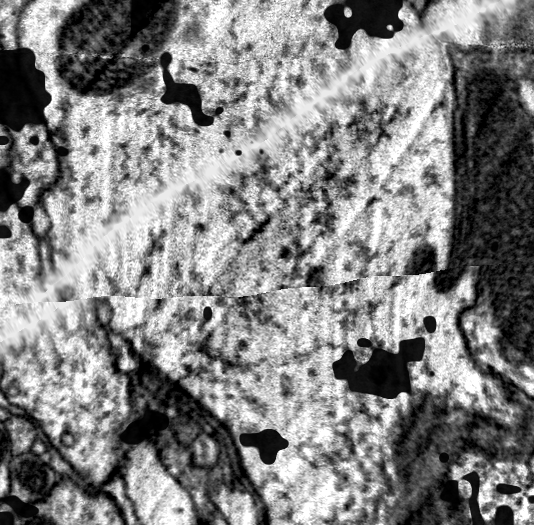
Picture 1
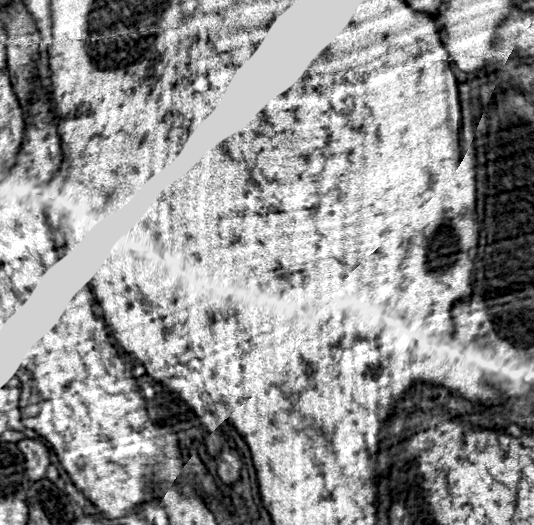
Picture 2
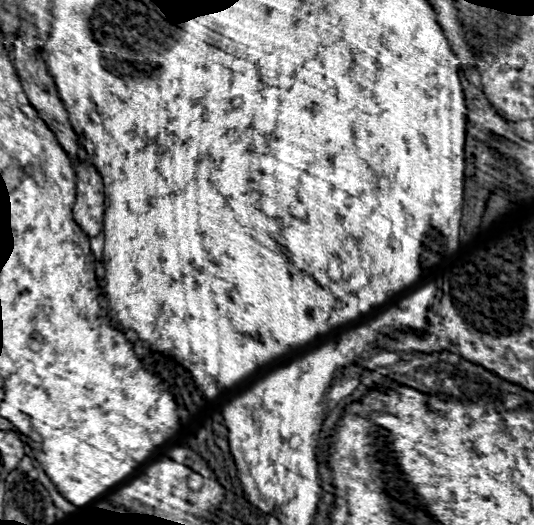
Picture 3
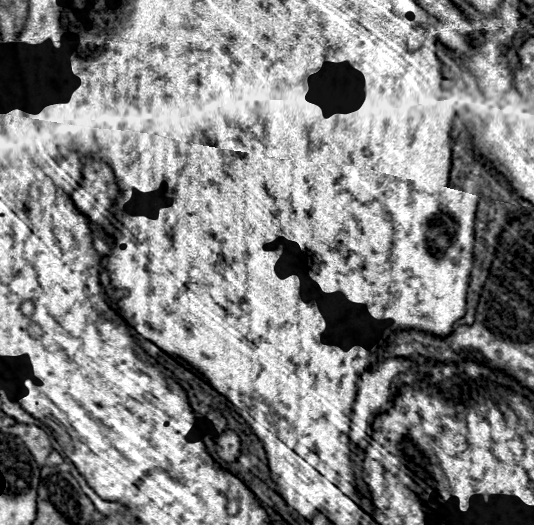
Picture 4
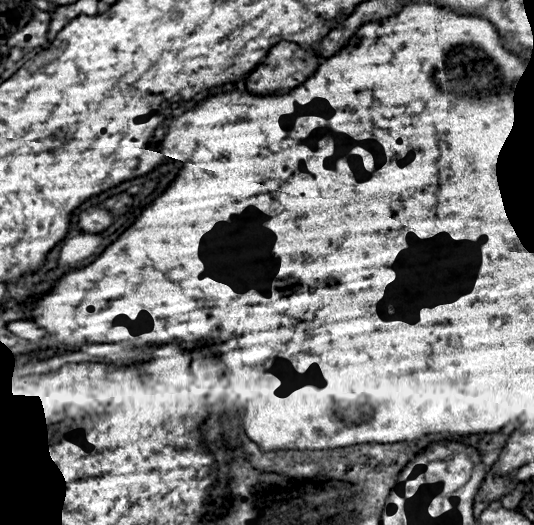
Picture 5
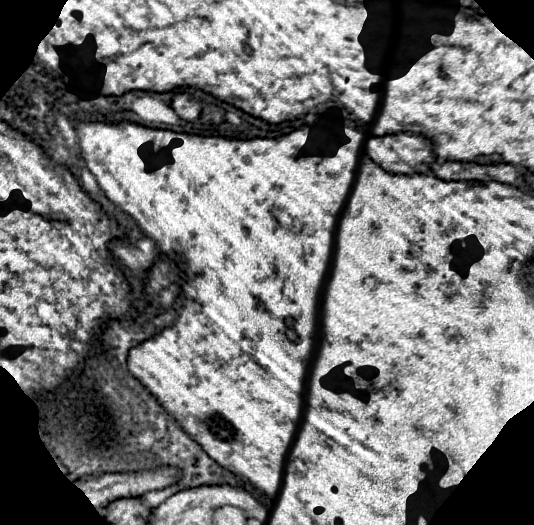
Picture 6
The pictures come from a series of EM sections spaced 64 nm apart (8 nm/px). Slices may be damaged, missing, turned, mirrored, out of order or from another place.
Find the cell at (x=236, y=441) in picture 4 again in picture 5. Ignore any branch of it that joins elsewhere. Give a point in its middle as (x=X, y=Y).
(x=94, y=220)

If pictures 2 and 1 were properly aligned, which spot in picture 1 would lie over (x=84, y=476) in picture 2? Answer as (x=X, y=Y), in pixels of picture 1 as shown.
(x=69, y=452)

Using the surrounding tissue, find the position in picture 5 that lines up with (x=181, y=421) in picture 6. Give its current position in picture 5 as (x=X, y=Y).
(x=333, y=438)

